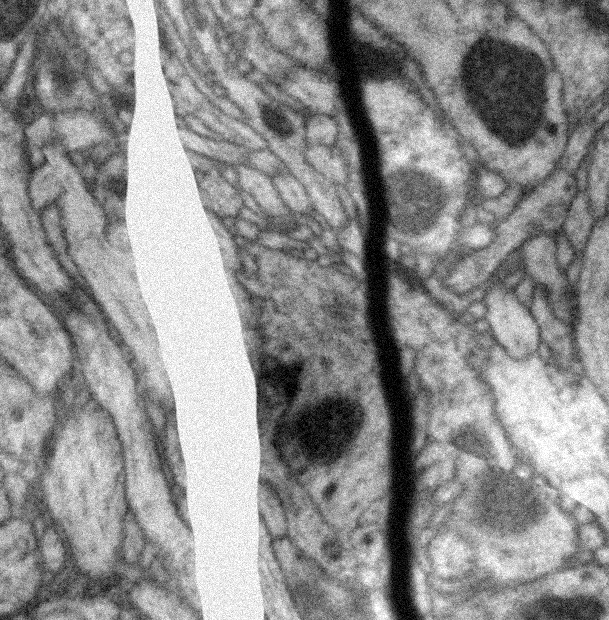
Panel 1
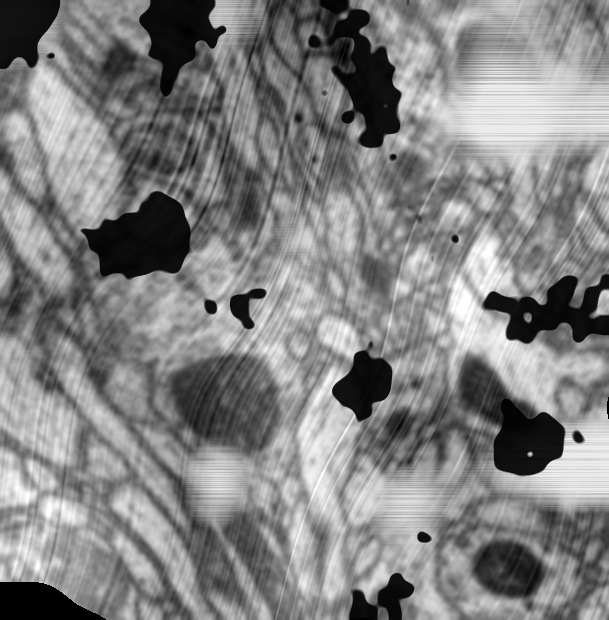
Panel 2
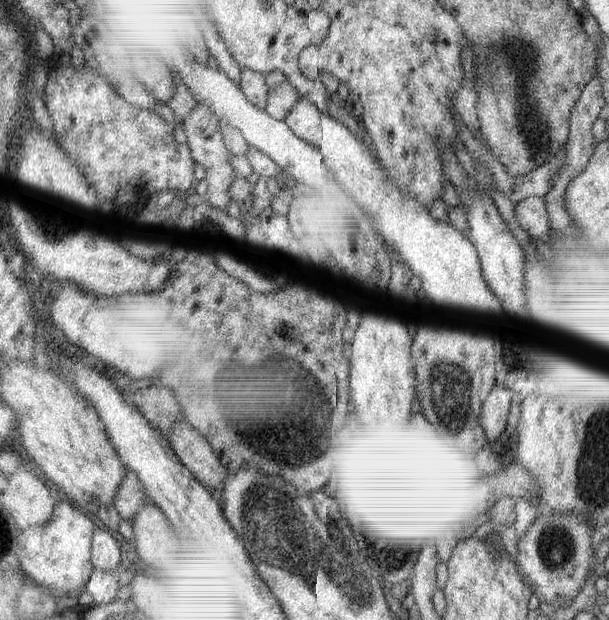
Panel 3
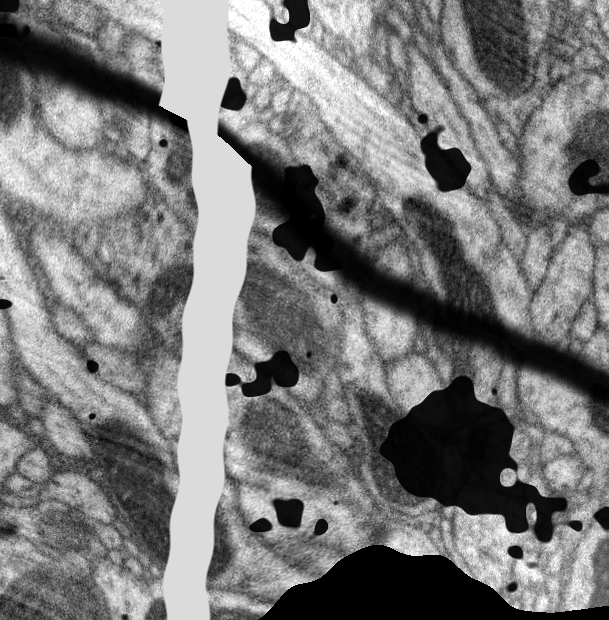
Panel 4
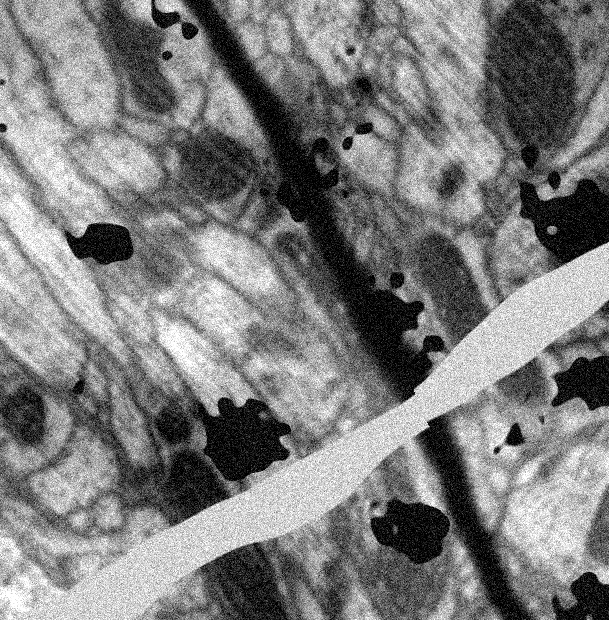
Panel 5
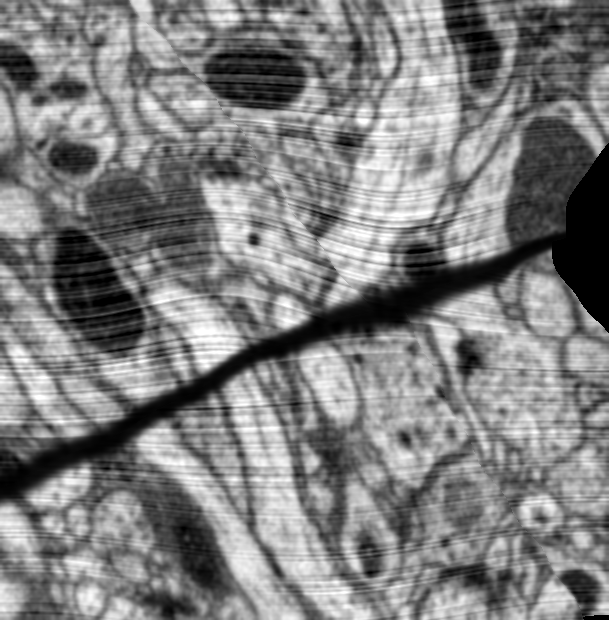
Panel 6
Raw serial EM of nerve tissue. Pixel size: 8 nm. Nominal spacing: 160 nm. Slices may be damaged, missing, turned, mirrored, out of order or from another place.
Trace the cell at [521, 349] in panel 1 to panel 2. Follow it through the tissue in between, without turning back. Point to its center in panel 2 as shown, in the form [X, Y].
[489, 270]

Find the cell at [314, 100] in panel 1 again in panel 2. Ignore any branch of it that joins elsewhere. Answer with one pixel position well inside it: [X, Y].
[282, 31]

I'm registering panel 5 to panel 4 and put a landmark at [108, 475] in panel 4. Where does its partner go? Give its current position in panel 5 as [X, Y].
[216, 565]

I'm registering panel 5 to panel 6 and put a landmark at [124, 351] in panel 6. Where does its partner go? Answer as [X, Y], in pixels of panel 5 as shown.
[168, 294]

